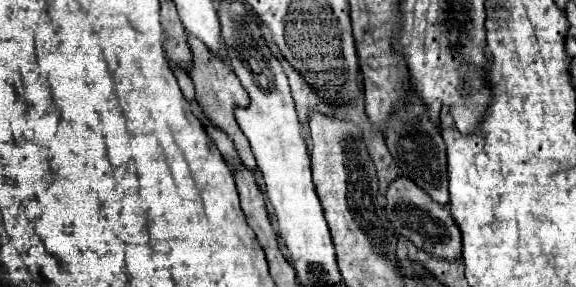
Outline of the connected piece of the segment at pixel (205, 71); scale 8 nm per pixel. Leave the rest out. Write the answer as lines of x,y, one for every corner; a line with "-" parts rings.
187,34
187,44
189,44
191,54
193,54
193,60
191,60
191,66
187,68
187,74
191,76
191,80
193,80
193,84
195,84
197,102
201,104
203,112
211,118
211,122
233,138
235,148
237,148
241,160
243,160
243,164
245,164
249,170
255,170
255,156
253,156
253,152
251,152
251,146
249,146
249,142
245,140
245,136
243,136
243,132
239,130
239,126
237,126
237,122
235,122
235,116
233,116
233,108
235,108
235,106
247,106
247,104
249,104
245,88
239,84
239,78
237,78
235,72
225,64
225,60
223,60
221,56
215,56
209,48
205,48
205,44
203,44
199,38

